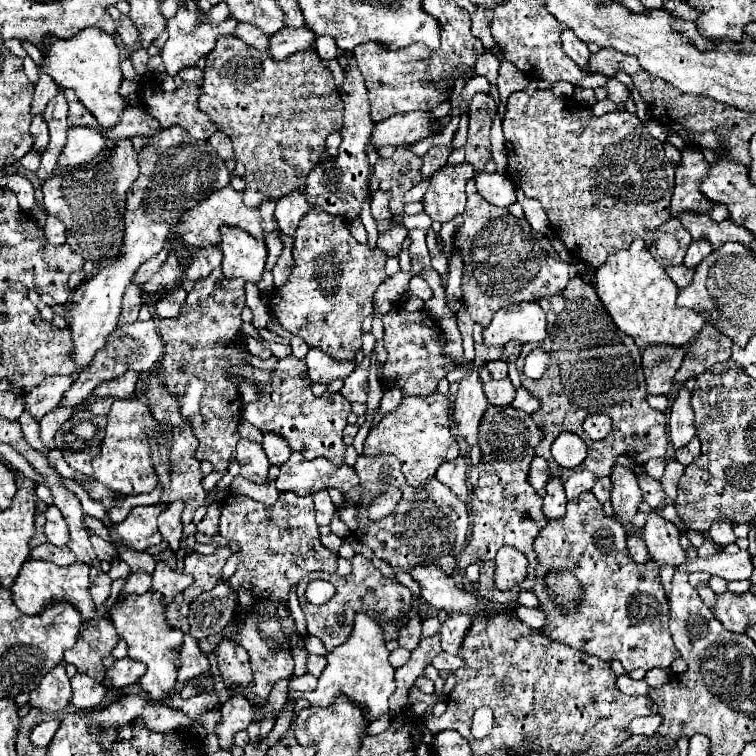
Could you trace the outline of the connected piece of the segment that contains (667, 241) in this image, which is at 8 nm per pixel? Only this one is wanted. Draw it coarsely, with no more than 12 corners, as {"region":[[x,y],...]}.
{"region":[[677,218],[657,228],[653,258],[663,268],[683,264],[689,232]]}

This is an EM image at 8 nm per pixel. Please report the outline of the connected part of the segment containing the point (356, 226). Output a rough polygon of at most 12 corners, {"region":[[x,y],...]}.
{"region":[[359,218],[349,222],[355,240],[367,242],[367,232]]}

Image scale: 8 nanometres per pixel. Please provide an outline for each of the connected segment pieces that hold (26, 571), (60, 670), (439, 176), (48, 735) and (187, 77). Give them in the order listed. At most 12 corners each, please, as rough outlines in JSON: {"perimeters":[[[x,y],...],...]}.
{"perimeters":[[[29,556],[11,590],[23,614],[59,598],[93,618],[89,566]],[[57,664],[29,694],[29,704],[61,712],[71,702],[71,682]],[[445,164],[423,196],[425,214],[443,224],[465,210],[471,164]],[[45,720],[31,732],[35,746],[47,746],[59,728],[59,720]],[[197,66],[181,68],[179,76],[185,82],[203,80],[203,70]]]}

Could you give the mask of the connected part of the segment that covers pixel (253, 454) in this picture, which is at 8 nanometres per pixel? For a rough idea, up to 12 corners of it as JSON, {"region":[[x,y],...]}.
{"region":[[251,440],[237,442],[241,476],[265,482],[269,458]]}

